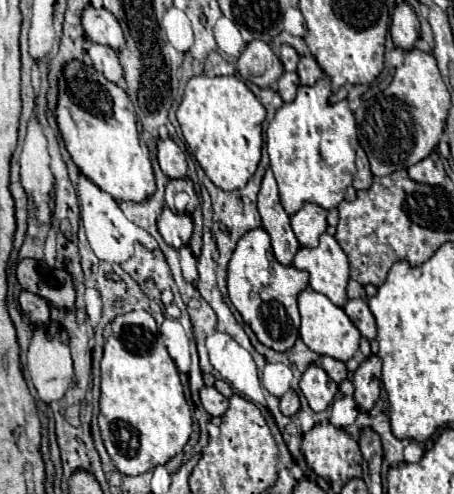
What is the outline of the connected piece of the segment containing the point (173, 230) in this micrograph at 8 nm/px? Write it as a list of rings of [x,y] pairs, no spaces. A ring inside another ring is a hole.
[[[164,207],[164,211],[160,213],[160,219],[158,219],[158,231],[168,245],[178,249],[182,245],[188,245],[188,241],[190,241],[192,219],[190,219],[190,215],[172,215],[172,211],[168,211],[168,207]]]

